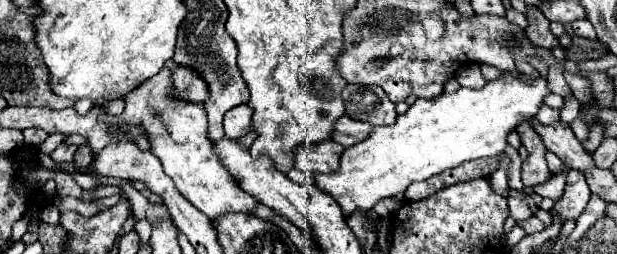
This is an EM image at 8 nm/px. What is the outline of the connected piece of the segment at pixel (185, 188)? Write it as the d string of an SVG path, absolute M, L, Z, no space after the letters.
M166 66L154 78L140 84L136 90L124 96L126 108L118 116L102 116L101 122L110 124L140 124L148 132L150 152L162 162L164 172L174 180L176 188L184 198L188 198L200 212L210 220L226 212L246 212L258 204L250 194L246 194L232 174L222 166L218 156L212 152L212 142L206 134L206 112L200 104L184 104L172 96L172 70Z

